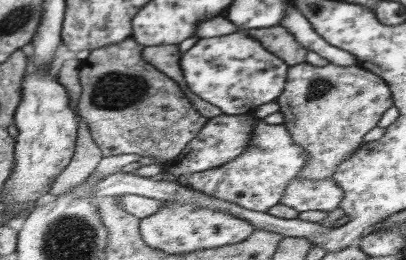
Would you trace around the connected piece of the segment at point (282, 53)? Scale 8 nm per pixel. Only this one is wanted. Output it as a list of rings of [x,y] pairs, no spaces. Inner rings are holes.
[[[280,24],[269,30],[247,30],[245,34],[258,40],[267,52],[280,58],[288,67],[307,61],[308,50],[296,41],[290,31],[281,28]]]

